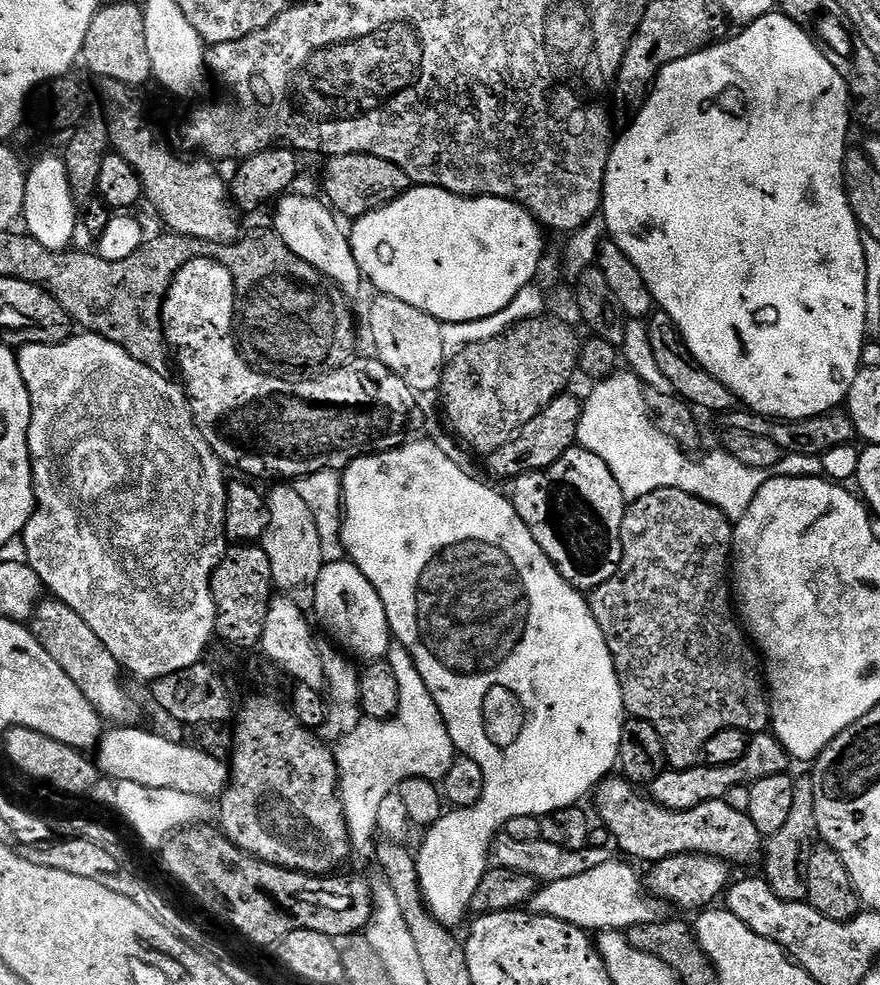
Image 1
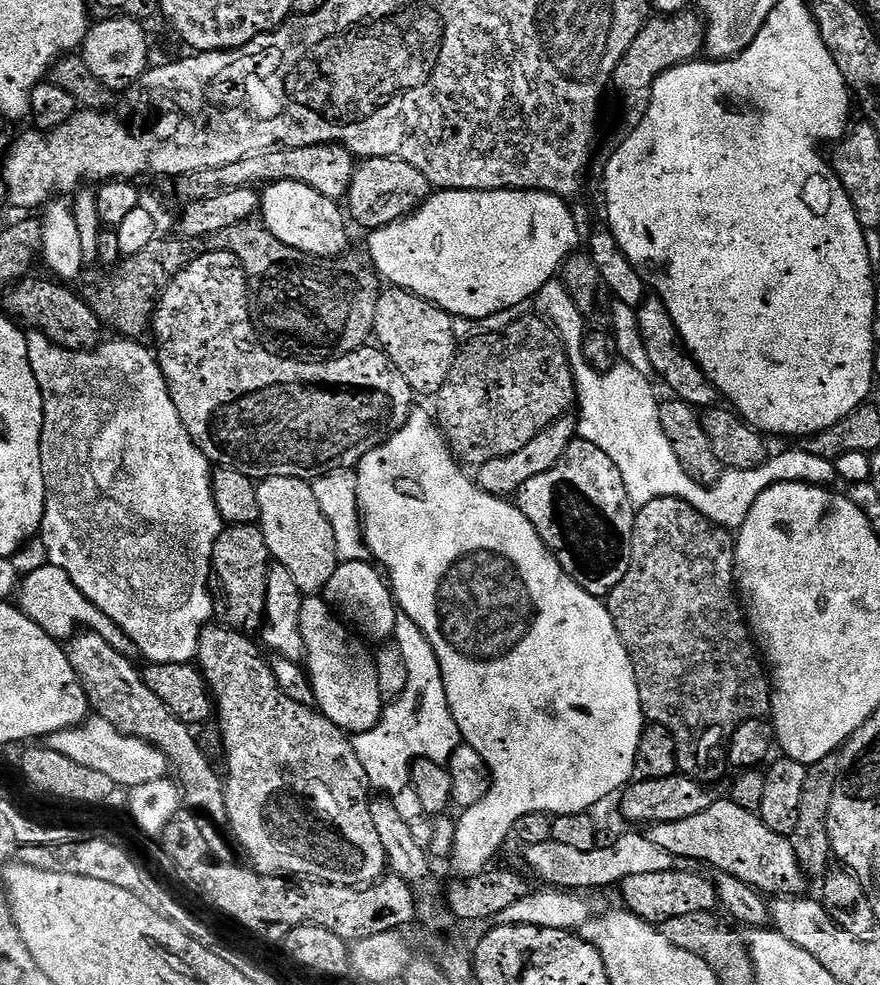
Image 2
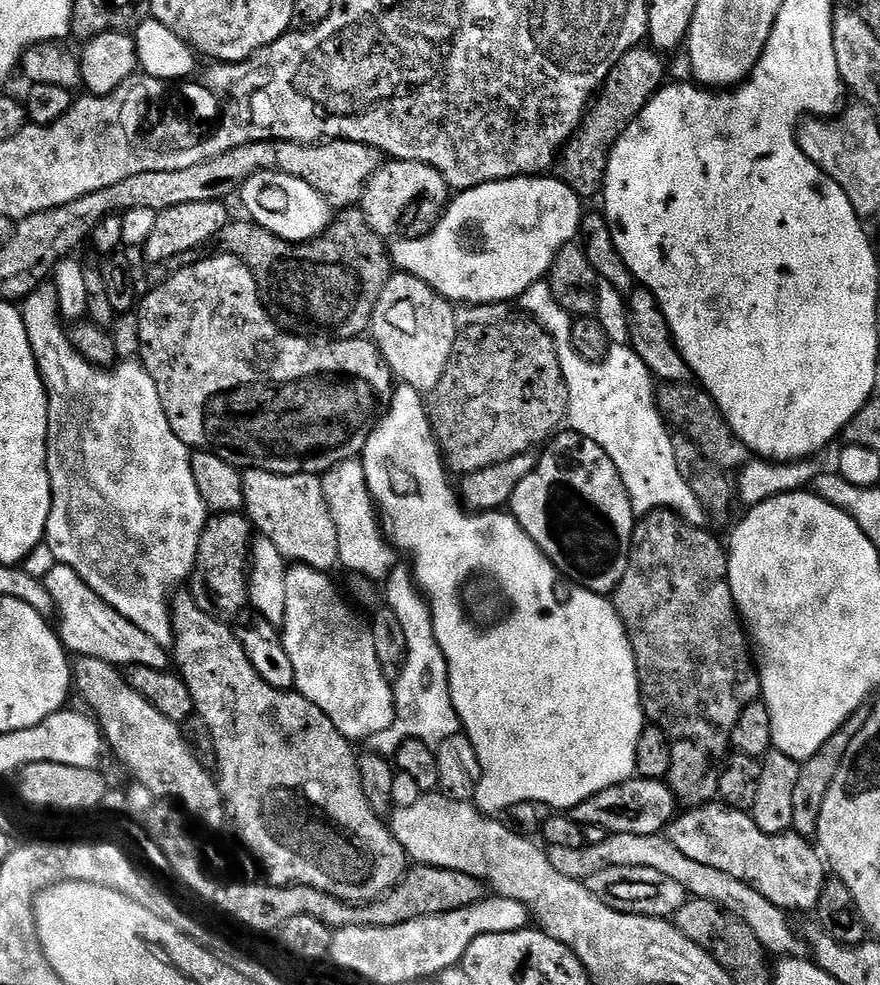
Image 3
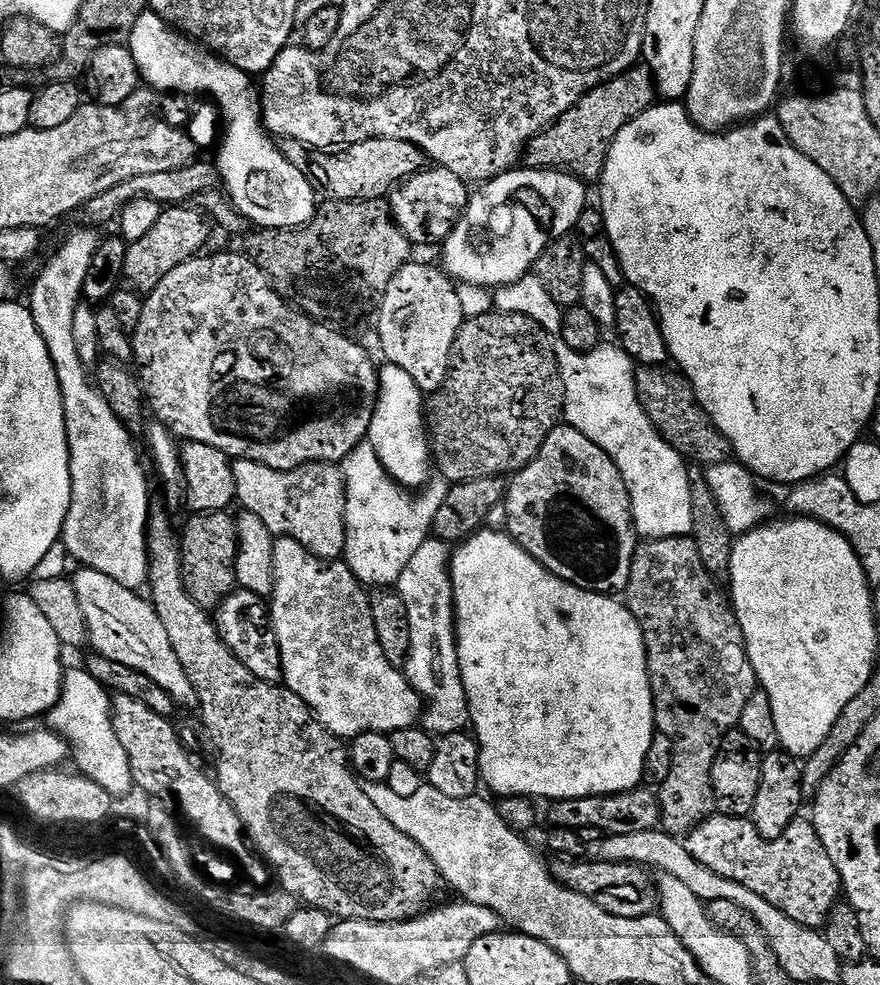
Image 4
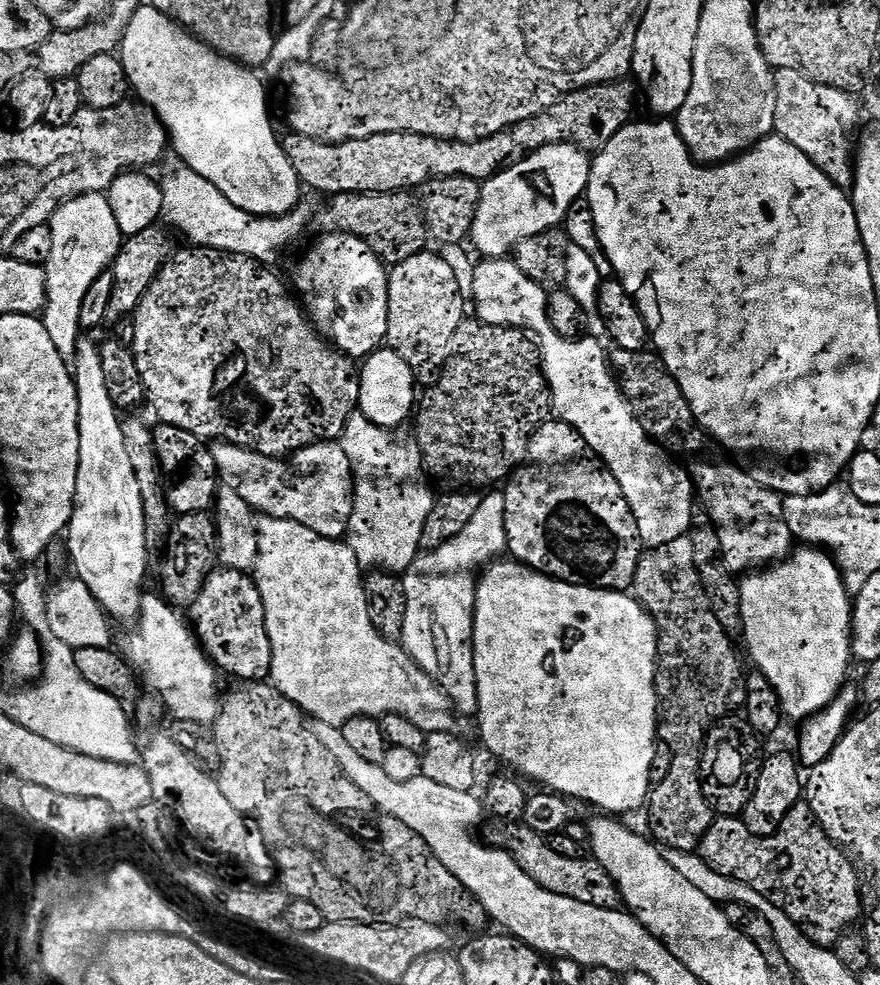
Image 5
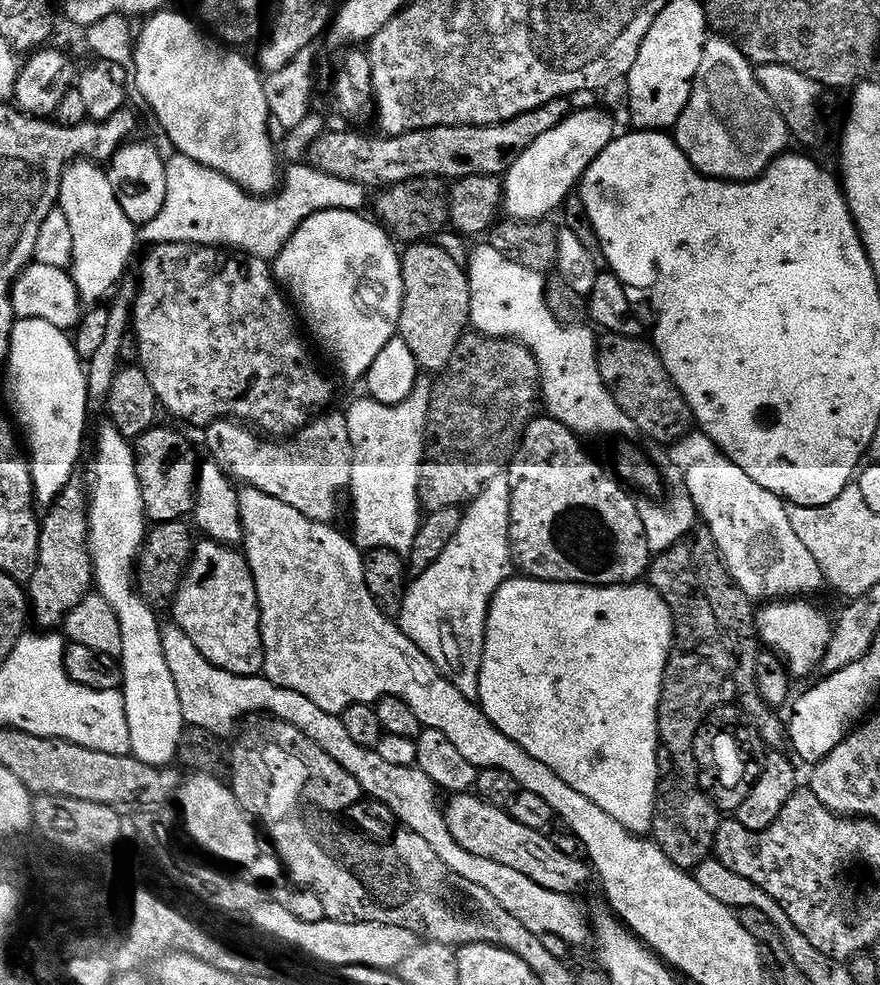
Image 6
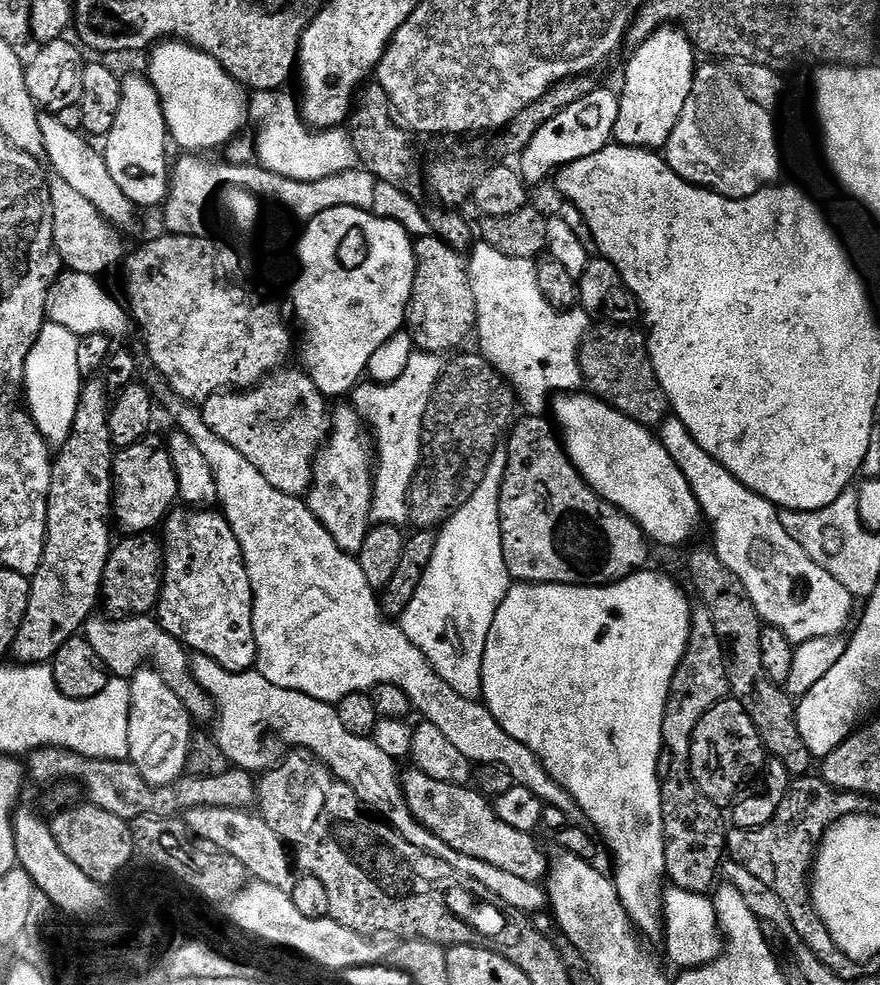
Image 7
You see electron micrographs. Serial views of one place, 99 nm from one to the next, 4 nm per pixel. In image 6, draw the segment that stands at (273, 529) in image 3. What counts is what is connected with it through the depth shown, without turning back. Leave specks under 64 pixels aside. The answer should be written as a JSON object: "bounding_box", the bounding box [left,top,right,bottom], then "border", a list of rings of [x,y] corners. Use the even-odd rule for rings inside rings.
{"bounding_box":[203,412,352,521],"border":[[[331,412],[317,415],[283,442],[265,438],[232,418],[214,420],[203,429],[207,455],[223,466],[233,481],[262,490],[311,520],[335,521],[340,495],[345,495],[352,483],[352,443],[347,415]]]}

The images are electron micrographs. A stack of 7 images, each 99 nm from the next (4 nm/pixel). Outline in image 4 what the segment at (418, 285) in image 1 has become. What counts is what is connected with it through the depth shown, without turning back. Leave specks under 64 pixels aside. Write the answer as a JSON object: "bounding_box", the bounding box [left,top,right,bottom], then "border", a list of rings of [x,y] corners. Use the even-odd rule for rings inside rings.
{"bounding_box":[442,167,589,290],"border":[[[517,167],[501,176],[481,183],[480,188],[468,197],[468,205],[460,215],[452,233],[442,241],[444,261],[442,267],[453,281],[497,290],[506,284],[516,283],[535,269],[536,259],[553,240],[567,236],[575,229],[582,210],[589,207],[585,181],[569,172],[542,168]]]}

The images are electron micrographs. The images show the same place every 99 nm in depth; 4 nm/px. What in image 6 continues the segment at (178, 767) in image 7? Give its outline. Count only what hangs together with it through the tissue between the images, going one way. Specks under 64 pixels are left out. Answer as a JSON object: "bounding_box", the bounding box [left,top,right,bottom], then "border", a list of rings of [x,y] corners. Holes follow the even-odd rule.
{"bounding_box":[88,422,185,770],"border":[[[110,422],[96,432],[96,453],[92,456],[92,465],[88,468],[88,553],[92,555],[94,588],[114,610],[120,623],[122,634],[122,650],[118,657],[122,673],[122,691],[126,702],[126,722],[130,726],[131,755],[138,757],[141,765],[157,770],[169,767],[171,760],[177,759],[180,751],[180,739],[185,730],[182,714],[182,698],[178,698],[178,686],[174,686],[174,674],[170,674],[170,666],[166,666],[166,658],[162,650],[162,624],[156,621],[157,613],[153,605],[145,600],[138,591],[134,579],[134,569],[144,546],[146,535],[146,517],[142,502],[142,486],[136,473],[136,453],[133,445]]]}

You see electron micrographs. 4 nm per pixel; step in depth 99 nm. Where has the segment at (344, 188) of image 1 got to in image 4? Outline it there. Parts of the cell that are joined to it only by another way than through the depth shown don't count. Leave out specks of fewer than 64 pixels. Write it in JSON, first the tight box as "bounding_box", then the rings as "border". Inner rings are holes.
{"bounding_box":[392,166,469,246],"border":[[[428,166],[424,171],[415,172],[408,180],[403,180],[392,189],[392,219],[413,245],[419,246],[423,242],[424,232],[430,239],[442,242],[452,233],[452,228],[464,213],[469,195],[469,185],[462,178],[458,178],[458,174],[450,174],[450,170],[439,166]]]}

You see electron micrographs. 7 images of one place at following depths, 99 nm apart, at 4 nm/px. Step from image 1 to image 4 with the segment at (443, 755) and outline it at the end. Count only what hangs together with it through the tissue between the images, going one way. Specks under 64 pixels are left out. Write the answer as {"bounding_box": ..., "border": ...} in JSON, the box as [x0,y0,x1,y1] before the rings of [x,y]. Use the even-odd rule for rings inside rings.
{"bounding_box":[394,538,470,738],"border":[[[429,538],[407,563],[406,570],[402,570],[394,588],[400,593],[402,602],[406,602],[408,615],[410,654],[406,675],[412,689],[428,703],[422,713],[422,727],[436,738],[463,732],[470,724],[470,710],[458,666],[449,545],[445,541]]]}

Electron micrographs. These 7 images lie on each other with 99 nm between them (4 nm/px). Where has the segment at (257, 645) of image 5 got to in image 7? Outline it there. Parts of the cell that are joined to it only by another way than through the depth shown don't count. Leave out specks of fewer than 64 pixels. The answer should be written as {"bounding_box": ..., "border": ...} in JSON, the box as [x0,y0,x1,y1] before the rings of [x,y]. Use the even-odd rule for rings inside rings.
{"bounding_box":[154,507,256,672],"border":[[[177,507],[169,512],[162,525],[162,547],[164,571],[160,602],[154,609],[160,627],[179,644],[184,645],[185,649],[218,662],[218,666],[226,670],[246,672],[255,669],[256,639],[252,621],[252,587],[244,565],[244,555],[238,546],[238,538],[234,538],[234,530],[230,530],[230,522],[216,510]]]}

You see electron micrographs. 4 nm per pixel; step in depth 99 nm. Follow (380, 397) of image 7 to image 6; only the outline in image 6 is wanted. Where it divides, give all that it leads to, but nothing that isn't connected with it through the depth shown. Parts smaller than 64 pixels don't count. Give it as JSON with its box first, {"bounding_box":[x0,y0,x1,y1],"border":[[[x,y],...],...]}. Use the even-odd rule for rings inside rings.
{"bounding_box":[346,378,432,554],"border":[[[424,378],[417,379],[414,390],[402,402],[397,404],[383,404],[371,398],[356,400],[349,408],[346,408],[348,417],[348,429],[350,430],[350,442],[352,443],[352,483],[350,485],[350,496],[352,492],[352,512],[356,515],[356,521],[352,524],[351,539],[356,541],[357,548],[371,550],[374,548],[385,548],[406,554],[414,546],[414,538],[420,529],[422,509],[420,506],[420,495],[418,494],[418,482],[420,481],[420,467],[424,461],[424,427],[428,424],[428,407],[432,397],[432,384],[424,381]]]}

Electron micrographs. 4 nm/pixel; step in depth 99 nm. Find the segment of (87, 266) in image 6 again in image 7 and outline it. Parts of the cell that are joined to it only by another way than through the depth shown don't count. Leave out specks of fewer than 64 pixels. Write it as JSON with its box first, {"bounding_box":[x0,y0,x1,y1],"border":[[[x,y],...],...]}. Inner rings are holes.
{"bounding_box":[37,110,138,230],"border":[[[42,110],[37,113],[37,116],[45,157],[47,161],[50,160],[55,172],[60,176],[58,178],[82,194],[108,219],[110,224],[122,230],[132,227],[136,222],[136,215],[138,215],[136,207],[122,193],[118,182],[112,179],[110,170],[106,167],[103,153],[98,148],[96,150],[90,144],[92,142],[80,132],[64,127],[53,113]]]}

